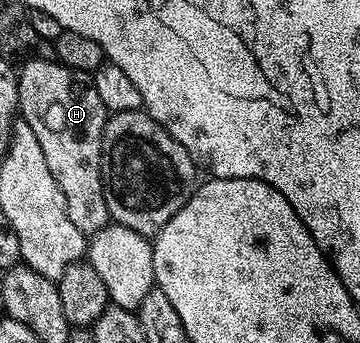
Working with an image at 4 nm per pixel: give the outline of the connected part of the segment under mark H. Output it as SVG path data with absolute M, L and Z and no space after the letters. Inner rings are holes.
M30 58L19 68L17 107L20 119L27 126L31 126L40 148L43 149L43 158L47 158L47 170L51 170L55 182L59 182L59 190L63 190L71 222L75 222L75 226L79 226L79 230L86 234L106 228L111 222L111 217L101 181L101 143L107 113L103 106L103 98L99 98L86 73L77 72L53 58Z

